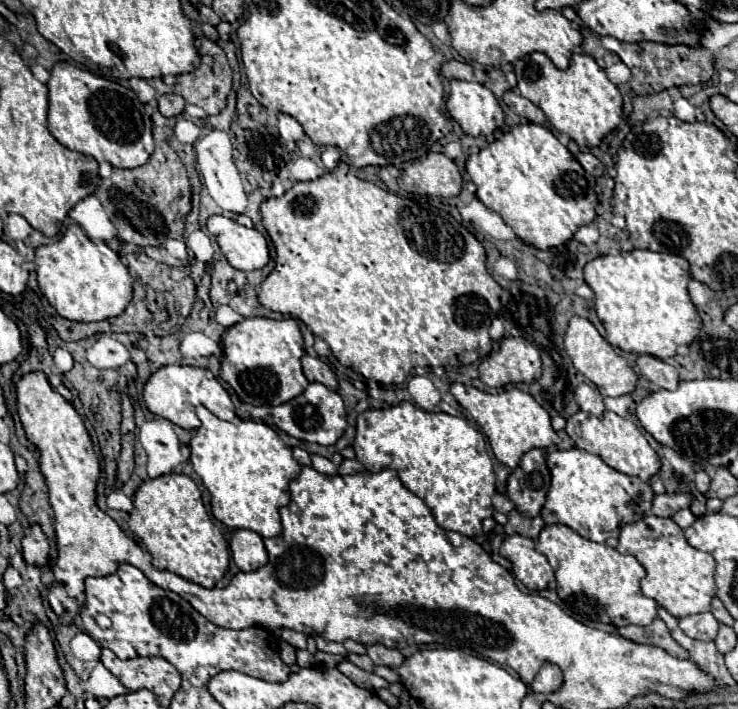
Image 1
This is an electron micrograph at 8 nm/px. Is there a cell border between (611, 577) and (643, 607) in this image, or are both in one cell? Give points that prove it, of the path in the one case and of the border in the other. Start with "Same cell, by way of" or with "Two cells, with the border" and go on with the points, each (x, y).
Same cell, by way of (630, 601)

